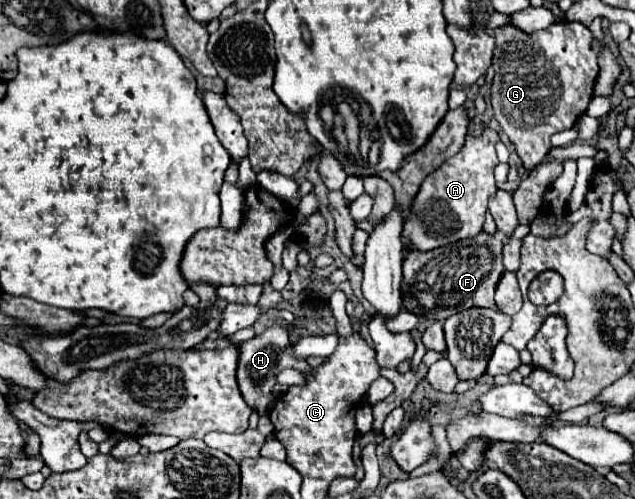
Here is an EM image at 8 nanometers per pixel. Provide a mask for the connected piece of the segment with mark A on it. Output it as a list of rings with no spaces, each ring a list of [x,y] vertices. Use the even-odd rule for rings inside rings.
[[[486,129],[480,139],[468,135],[464,147],[426,177],[404,223],[404,243],[414,245],[418,251],[430,251],[460,239],[472,239],[482,231],[488,201],[498,191],[494,181],[494,167],[498,165],[494,147],[498,141],[494,129]]]

